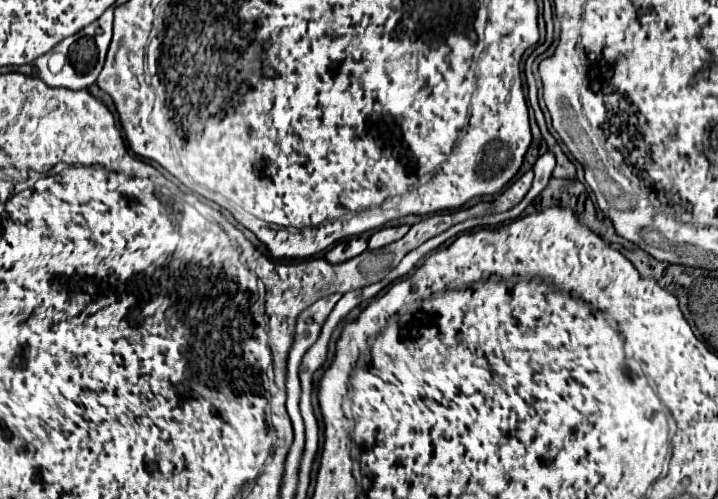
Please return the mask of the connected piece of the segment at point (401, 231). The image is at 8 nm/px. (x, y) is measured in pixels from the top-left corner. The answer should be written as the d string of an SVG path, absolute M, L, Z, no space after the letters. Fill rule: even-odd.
M401 225L401 227L385 227L385 229L379 229L371 235L369 239L369 249L379 249L379 247L385 247L397 239L401 239L405 233L409 231L409 225Z

